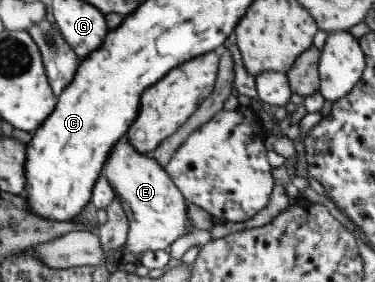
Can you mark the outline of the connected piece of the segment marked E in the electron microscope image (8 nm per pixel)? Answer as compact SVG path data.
M128 140L116 141L104 163L102 175L108 179L113 194L119 198L120 208L128 220L125 246L137 259L144 251L164 250L188 232L191 224L186 218L183 194L154 158L138 153Z

